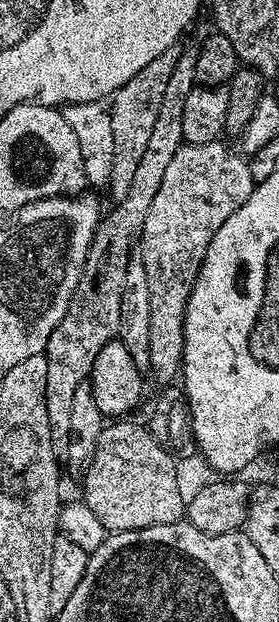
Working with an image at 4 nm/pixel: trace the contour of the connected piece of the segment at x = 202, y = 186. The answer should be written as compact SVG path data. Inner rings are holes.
M215 140L205 144L185 144L174 154L170 167L162 178L162 186L158 186L158 194L154 194L154 202L150 202L150 211L146 213L146 222L138 237L138 255L142 258L142 266L146 266L146 290L150 290L150 362L148 368L152 372L152 380L159 386L168 386L172 380L181 375L184 362L184 315L188 299L192 293L194 282L198 278L198 270L206 258L206 250L218 234L218 226L234 214L250 198L254 181L250 174L248 160L239 151L230 149L224 142Z

